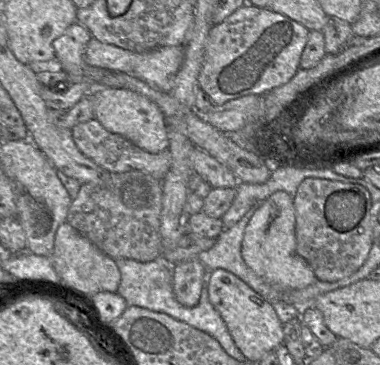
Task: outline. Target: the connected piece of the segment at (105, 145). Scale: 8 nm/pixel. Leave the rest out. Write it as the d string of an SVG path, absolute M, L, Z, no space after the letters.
M96 119L80 123L71 129L79 151L111 174L138 170L162 181L171 166L171 154L165 149L157 154L146 152L124 137L107 131Z

